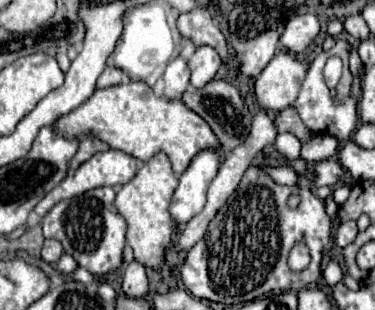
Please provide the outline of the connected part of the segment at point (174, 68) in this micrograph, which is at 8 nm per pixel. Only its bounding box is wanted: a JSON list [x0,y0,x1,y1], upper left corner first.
[164,56,190,100]

